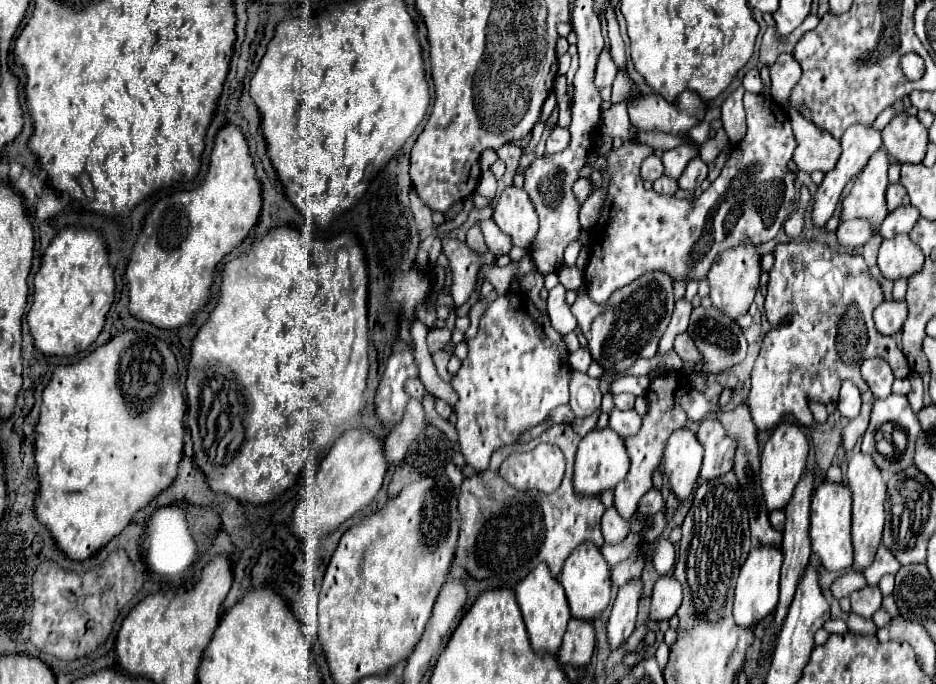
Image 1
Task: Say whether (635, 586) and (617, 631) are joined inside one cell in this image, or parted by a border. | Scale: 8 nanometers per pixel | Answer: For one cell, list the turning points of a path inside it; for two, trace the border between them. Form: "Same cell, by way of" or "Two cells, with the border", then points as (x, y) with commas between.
Same cell, by way of (616, 616)

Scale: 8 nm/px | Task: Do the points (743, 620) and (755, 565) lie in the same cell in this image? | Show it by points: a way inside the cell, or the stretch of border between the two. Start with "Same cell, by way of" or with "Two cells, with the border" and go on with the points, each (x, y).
Same cell, by way of (751, 593)

